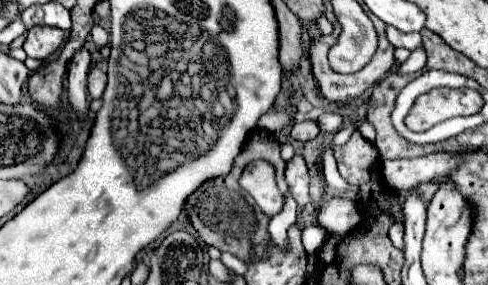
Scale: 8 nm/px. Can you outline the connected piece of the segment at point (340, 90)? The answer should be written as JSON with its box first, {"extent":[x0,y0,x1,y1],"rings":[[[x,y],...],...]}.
{"extent":[311,29,395,103],"rings":[[[335,29],[329,37],[313,39],[313,43],[311,43],[313,75],[315,75],[317,83],[319,83],[319,91],[321,91],[321,95],[323,95],[329,103],[345,103],[345,101],[353,101],[353,99],[357,99],[363,91],[371,89],[375,83],[379,83],[379,81],[385,77],[385,73],[387,73],[387,71],[393,67],[393,63],[395,63],[395,59],[393,59],[393,51],[395,51],[395,47],[387,41],[387,43],[379,43],[379,47],[377,47],[373,59],[371,59],[361,71],[357,71],[357,73],[353,73],[353,75],[341,75],[341,73],[335,73],[335,71],[329,67],[327,51],[329,51],[329,47],[337,41],[337,37],[339,37],[339,31]]]}

